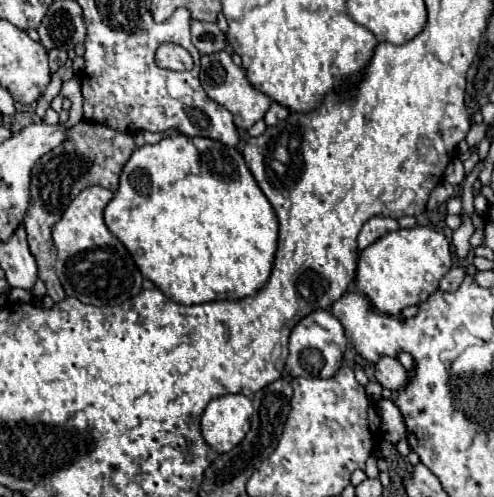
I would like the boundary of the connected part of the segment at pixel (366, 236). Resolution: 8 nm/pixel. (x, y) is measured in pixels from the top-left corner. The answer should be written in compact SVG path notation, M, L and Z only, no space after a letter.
M374 216L374 218L370 218L362 226L362 230L358 234L358 250L364 250L366 246L376 242L386 232L392 232L392 230L398 230L398 228L400 228L398 220L394 220L394 218L388 218L388 216Z

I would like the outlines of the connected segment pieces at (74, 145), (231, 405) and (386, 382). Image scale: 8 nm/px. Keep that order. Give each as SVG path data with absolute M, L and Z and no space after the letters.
M78 122L74 126L74 132L64 140L64 144L60 144L58 148L54 148L52 152L44 154L36 166L32 168L32 184L30 184L30 208L28 214L24 218L24 228L28 234L28 244L30 244L30 252L36 258L38 264L38 278L44 280L48 296L54 302L60 302L66 298L62 284L54 272L54 264L56 264L56 248L52 242L52 226L60 220L60 216L64 214L64 210L68 208L68 204L72 202L72 198L82 192L88 186L102 186L108 188L110 192L118 190L118 176L122 166L126 164L126 160L130 158L130 154L134 152L136 144L134 138L130 134L122 134L122 132L114 132L106 126L100 124L92 124L92 122Z
M226 394L208 402L202 412L202 436L216 452L232 450L250 430L252 402L242 394Z
M382 356L376 362L376 380L388 390L400 390L408 384L408 370L396 358Z

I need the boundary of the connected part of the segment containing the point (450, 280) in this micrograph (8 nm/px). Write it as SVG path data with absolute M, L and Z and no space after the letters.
M452 268L442 280L440 280L440 290L442 292L456 292L458 286L462 284L466 272L462 268Z

